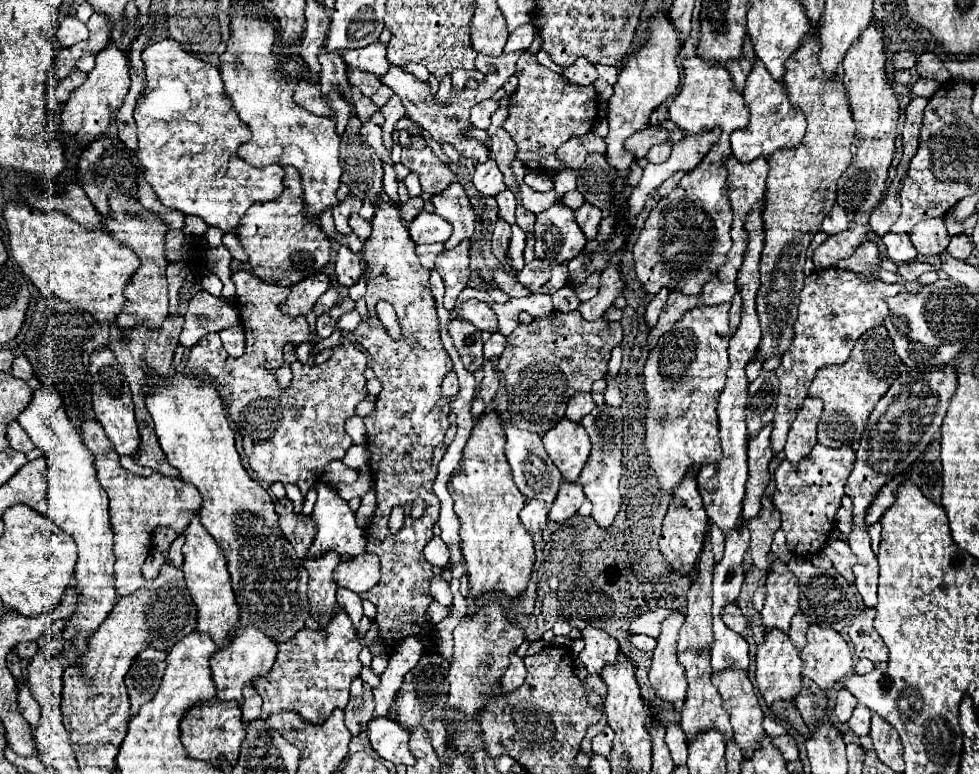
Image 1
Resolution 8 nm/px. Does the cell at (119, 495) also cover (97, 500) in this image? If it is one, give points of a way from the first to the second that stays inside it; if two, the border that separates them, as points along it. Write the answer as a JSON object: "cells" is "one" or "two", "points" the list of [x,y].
{"cells":"two","points":[[80,430],[86,448],[93,454],[98,480],[109,498],[109,519],[114,531],[113,551],[116,578]]}

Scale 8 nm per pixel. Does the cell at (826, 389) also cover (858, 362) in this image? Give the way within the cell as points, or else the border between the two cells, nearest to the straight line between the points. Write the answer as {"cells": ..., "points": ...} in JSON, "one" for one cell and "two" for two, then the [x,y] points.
{"cells":"one","points":[[844,386]]}

